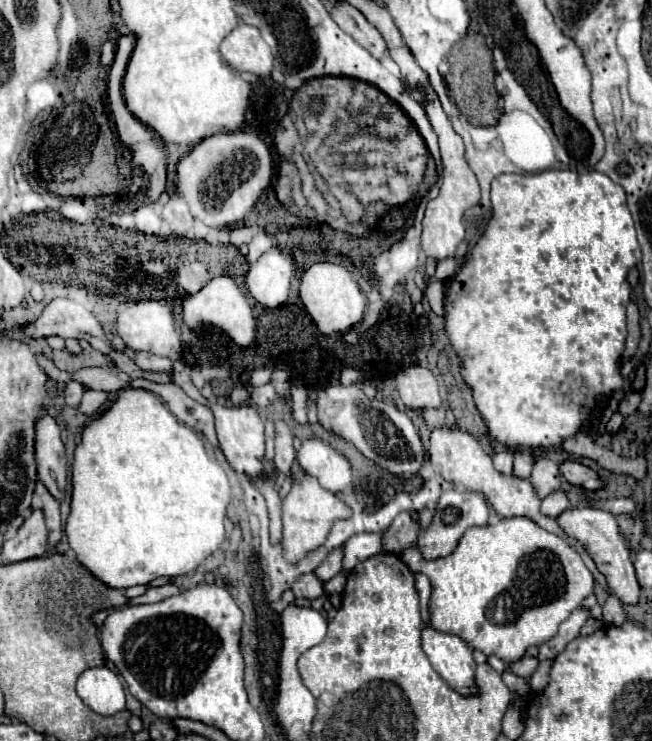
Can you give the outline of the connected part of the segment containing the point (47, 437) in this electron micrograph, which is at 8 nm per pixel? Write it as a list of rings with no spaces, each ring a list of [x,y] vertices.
[[[41,415],[35,421],[35,461],[39,481],[61,501],[67,485],[67,459],[61,429],[51,415]]]

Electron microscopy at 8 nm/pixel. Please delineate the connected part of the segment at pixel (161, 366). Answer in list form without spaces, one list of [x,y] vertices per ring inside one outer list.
[[[135,353],[135,365],[143,371],[171,371],[173,363],[165,357],[157,357],[153,353]]]

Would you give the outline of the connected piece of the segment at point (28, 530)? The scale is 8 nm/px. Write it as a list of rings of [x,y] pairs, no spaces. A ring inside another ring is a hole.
[[[35,509],[13,537],[3,543],[3,563],[17,563],[33,557],[41,557],[47,551],[47,529],[43,511]]]

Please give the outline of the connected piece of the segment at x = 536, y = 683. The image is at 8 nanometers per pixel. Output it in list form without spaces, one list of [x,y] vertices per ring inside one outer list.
[[[541,661],[539,663],[539,669],[529,679],[529,687],[531,687],[533,693],[541,693],[547,687],[547,683],[549,683],[549,669],[551,669],[551,661]]]

